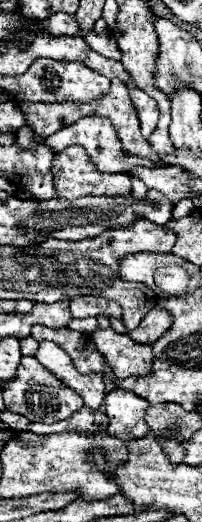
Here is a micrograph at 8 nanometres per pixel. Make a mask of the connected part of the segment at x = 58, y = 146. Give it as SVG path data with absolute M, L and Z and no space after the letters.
M96 114L84 116L84 118L80 118L78 122L74 122L72 126L62 128L60 132L54 134L54 138L46 138L44 144L46 144L48 148L52 148L54 152L60 152L60 150L64 150L64 148L68 148L68 146L72 146L72 144L84 146L86 152L88 152L88 156L90 156L90 160L96 164L96 168L98 168L100 172L126 172L126 174L128 174L128 172L132 172L132 168L136 168L136 166L148 166L148 168L152 168L152 166L166 166L166 164L162 164L162 162L152 162L152 160L144 160L144 158L126 154L126 152L122 150L122 144L120 144L120 140L118 140L116 130L112 128L110 120L106 120L106 118L102 118L102 116L96 116Z

